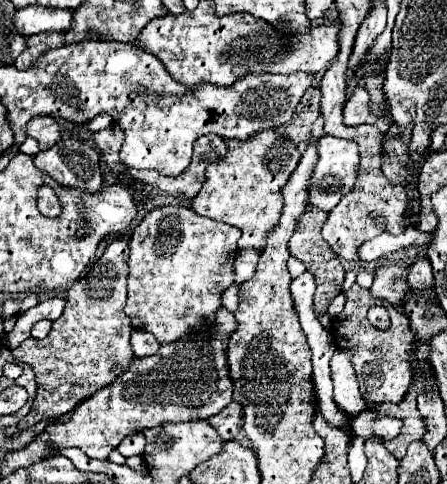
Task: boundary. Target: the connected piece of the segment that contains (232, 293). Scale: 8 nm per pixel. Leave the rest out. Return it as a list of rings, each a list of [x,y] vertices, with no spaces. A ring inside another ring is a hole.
[[[238,283],[230,285],[224,295],[222,295],[222,305],[228,309],[228,311],[236,311],[238,309]]]

